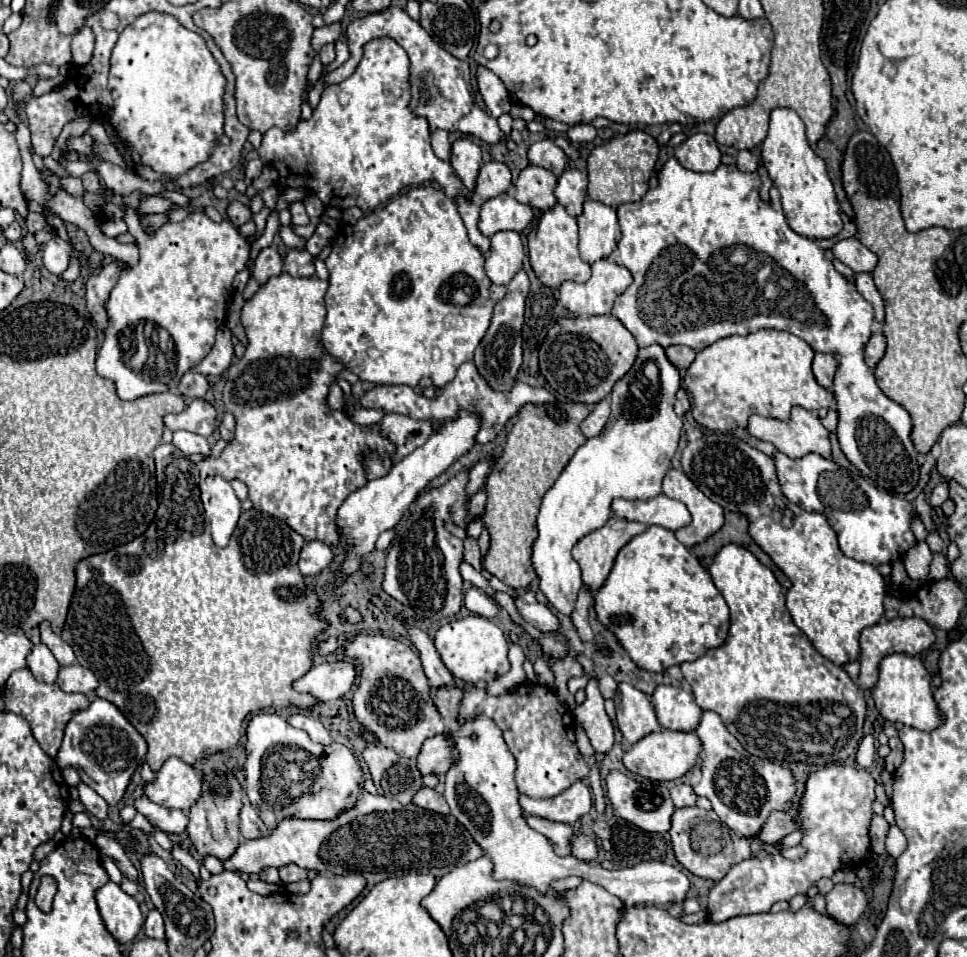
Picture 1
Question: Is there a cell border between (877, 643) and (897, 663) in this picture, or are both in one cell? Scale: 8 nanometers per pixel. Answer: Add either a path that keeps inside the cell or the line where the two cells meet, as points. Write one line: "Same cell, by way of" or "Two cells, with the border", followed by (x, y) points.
Two cells, with the border (873, 689), (875, 689), (875, 685), (878, 683), (878, 678), (880, 675), (880, 664), (886, 656), (897, 653), (917, 655)

